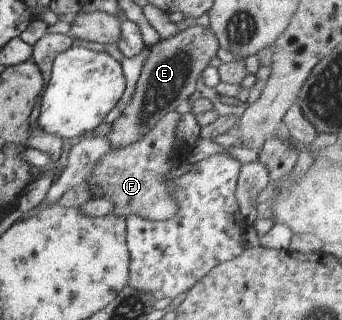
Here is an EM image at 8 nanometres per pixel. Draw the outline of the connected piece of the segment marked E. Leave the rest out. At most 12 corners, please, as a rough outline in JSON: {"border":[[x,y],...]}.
{"border":[[196,25],[149,48],[110,150],[139,141],[195,90],[218,48]]}

